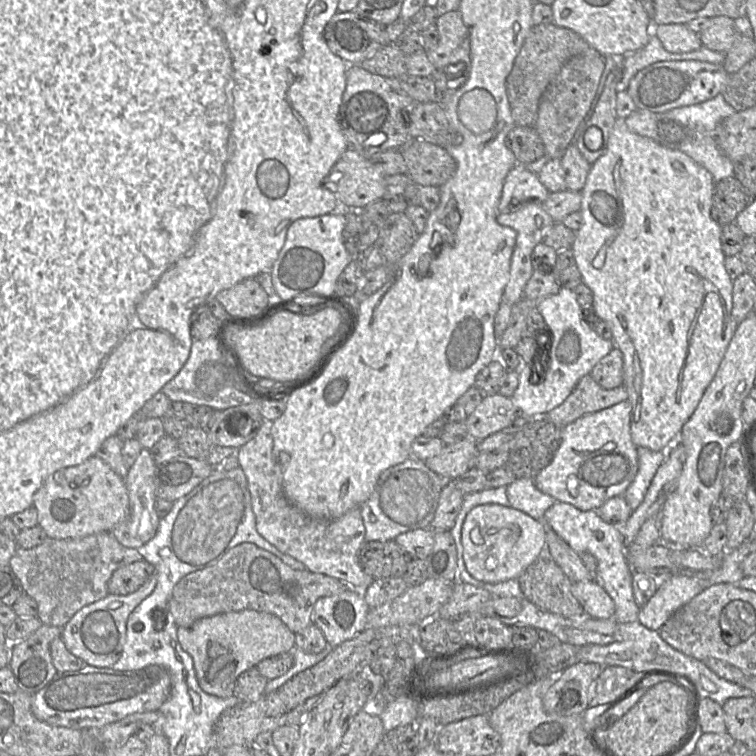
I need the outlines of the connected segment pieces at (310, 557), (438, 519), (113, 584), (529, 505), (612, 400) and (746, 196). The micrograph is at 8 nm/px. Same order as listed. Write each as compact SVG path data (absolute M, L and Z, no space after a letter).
M263 418L263 423L256 436L237 450L239 467L247 478L258 533L282 553L302 562L309 571L337 578L345 583L347 588L364 590L374 580L362 570L357 560L357 552L365 541L365 526L361 508L352 508L337 519L325 519L310 516L293 506L283 492L282 470L273 455L272 423L273 421L265 421Z
M448 480L445 484L439 498L438 507L433 521L431 522L431 528L421 528L421 529L432 529L436 531L450 531L455 525L457 515L459 514L462 504L464 501L465 494L456 487L452 480Z
M145 559L124 565L115 570L108 581L108 593L127 595L142 587L155 572L155 567Z
M516 479L507 486L510 506L520 510L543 525L549 525L575 552L591 553L597 560L596 581L605 589L614 602L614 618L618 623L638 620L640 608L633 593L633 572L627 561L627 547L621 533L622 526L605 522L596 510L582 511L572 504L556 501L540 491L533 479Z
M591 375L582 377L571 394L558 407L546 414L546 417L559 427L565 427L578 418L609 408L628 400L628 392L624 386L604 389Z
M734 175L723 178L714 183L711 217L721 227L734 223L737 216L747 207L752 199L754 198Z

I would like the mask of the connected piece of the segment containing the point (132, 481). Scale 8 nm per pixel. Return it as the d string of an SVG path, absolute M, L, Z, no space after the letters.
M142 448L132 466L130 466L125 484L130 501L130 514L126 520L117 524L110 531L120 544L129 548L139 548L154 537L158 530L160 518L156 512L155 493L156 463L149 449Z

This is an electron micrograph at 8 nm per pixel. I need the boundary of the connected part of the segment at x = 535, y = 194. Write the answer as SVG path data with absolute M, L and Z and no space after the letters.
M517 164L504 180L498 213L509 214L528 204L543 204L549 194L538 175Z

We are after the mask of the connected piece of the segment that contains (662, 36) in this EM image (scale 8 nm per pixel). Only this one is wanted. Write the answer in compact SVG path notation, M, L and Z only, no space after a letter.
M686 24L654 26L651 35L655 35L663 48L671 53L686 53L702 47L699 34L689 29Z

